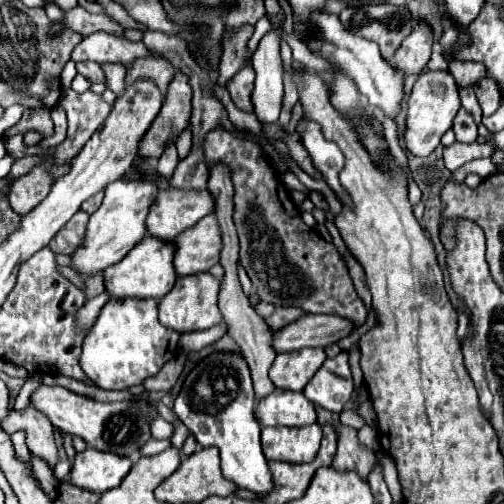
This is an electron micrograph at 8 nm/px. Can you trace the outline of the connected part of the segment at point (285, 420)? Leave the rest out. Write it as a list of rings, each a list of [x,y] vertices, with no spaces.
[[[281,392],[265,396],[257,402],[255,418],[263,426],[309,426],[317,420],[313,404],[303,392]]]

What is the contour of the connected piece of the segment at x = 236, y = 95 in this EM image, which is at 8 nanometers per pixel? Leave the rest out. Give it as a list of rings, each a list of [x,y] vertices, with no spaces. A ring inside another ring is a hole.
[[[247,64],[247,66],[245,66],[237,76],[233,76],[233,80],[229,82],[231,100],[237,104],[237,108],[241,108],[241,110],[245,110],[245,112],[253,112],[253,106],[251,106],[253,80],[255,80],[255,72],[253,72],[253,68]]]

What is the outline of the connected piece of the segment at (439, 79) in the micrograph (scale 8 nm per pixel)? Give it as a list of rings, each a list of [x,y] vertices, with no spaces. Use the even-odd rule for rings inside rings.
[[[423,72],[409,96],[407,118],[405,118],[405,150],[413,156],[429,156],[441,142],[441,136],[453,126],[453,118],[461,108],[457,84],[449,72]]]

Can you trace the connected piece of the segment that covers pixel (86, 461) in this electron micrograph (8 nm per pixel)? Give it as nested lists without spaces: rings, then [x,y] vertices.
[[[87,448],[79,452],[73,462],[71,482],[79,488],[103,494],[121,484],[121,480],[129,474],[133,460],[129,456],[113,456],[111,452],[97,452],[95,448]]]

